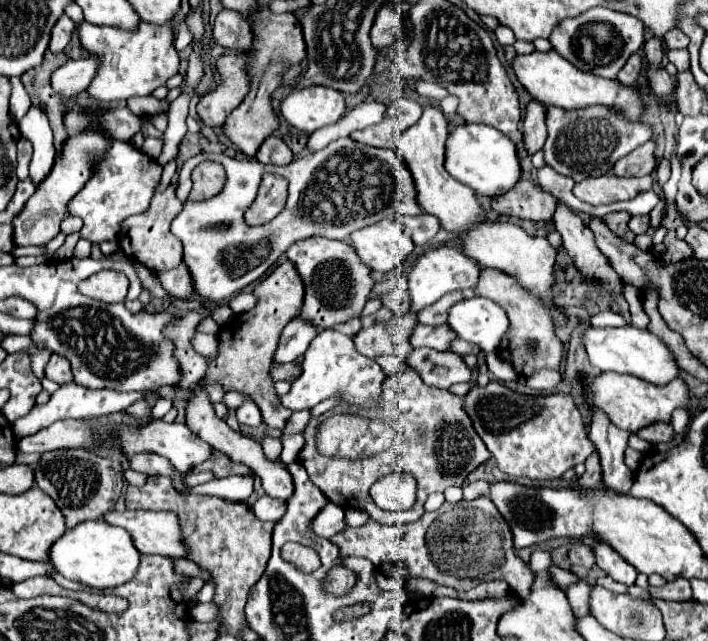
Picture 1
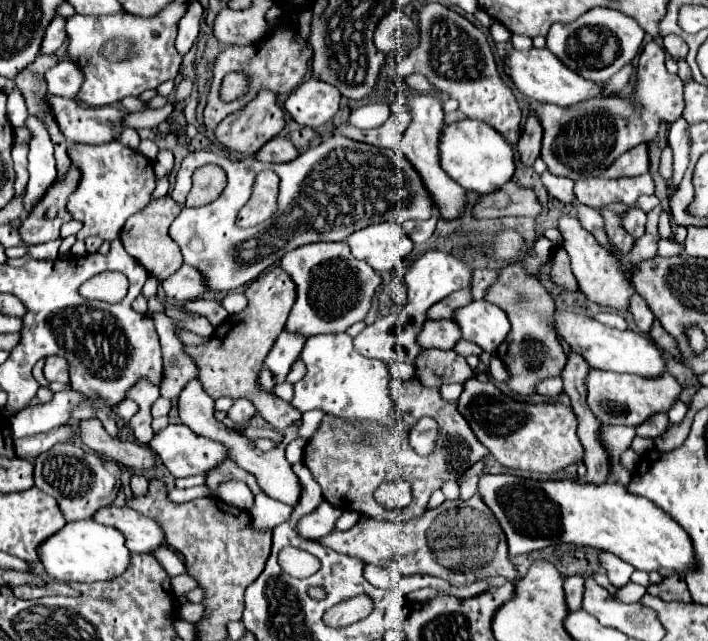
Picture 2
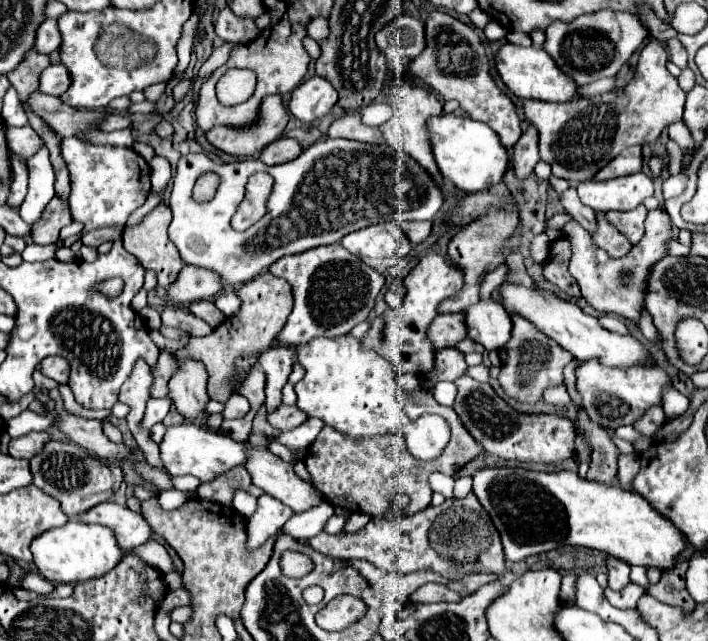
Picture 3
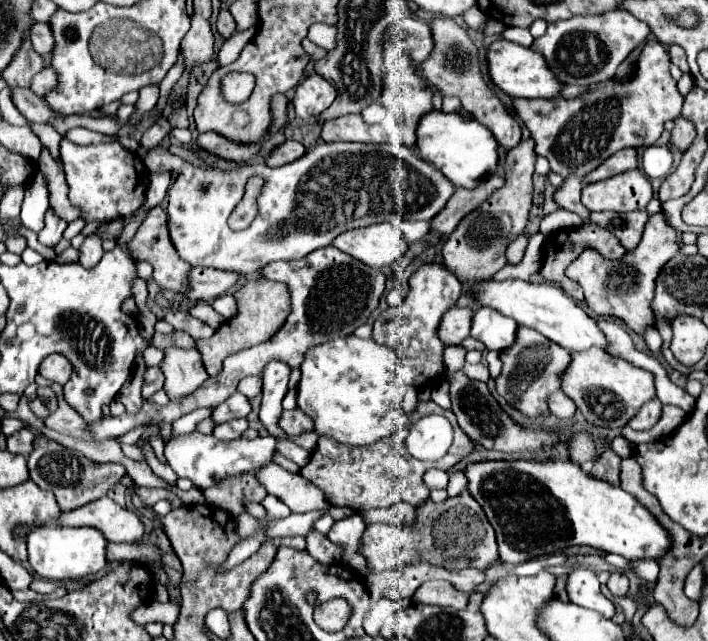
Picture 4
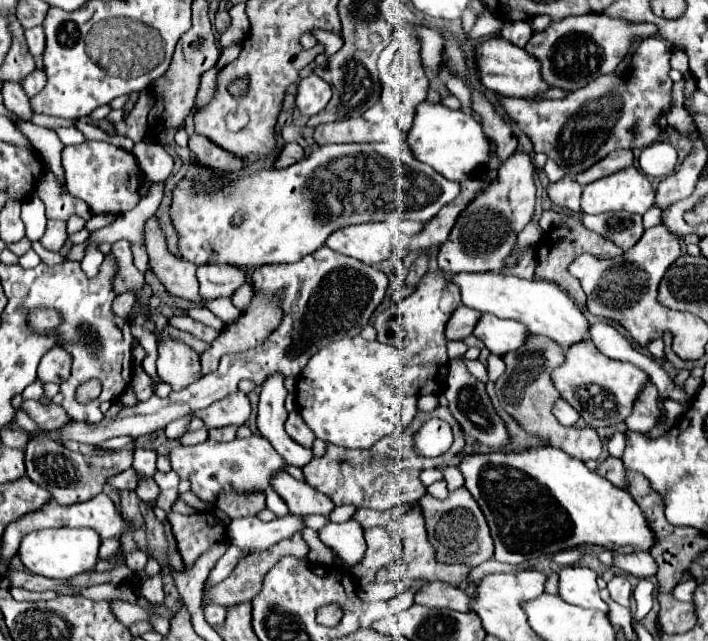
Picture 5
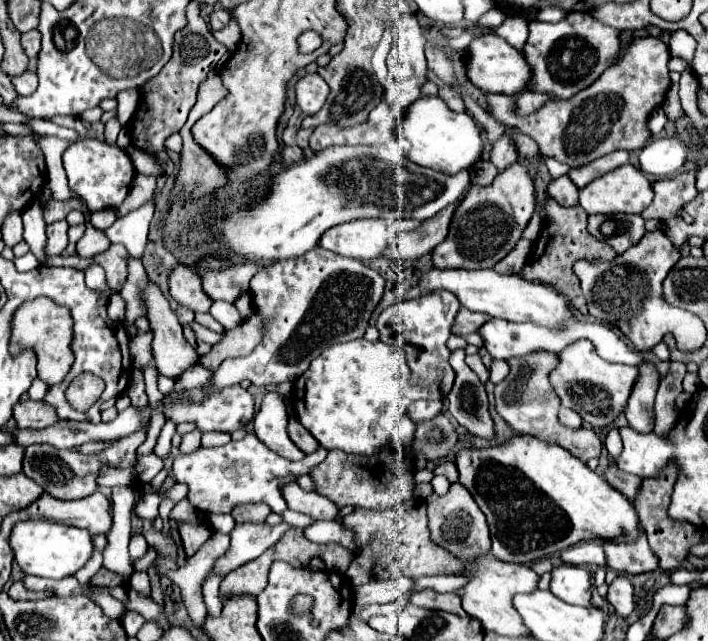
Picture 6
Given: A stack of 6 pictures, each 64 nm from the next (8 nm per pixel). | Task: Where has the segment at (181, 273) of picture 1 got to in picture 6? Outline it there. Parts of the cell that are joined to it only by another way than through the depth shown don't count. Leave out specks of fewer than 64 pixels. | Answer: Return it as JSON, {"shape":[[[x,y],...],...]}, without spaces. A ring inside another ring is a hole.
{"shape":[[[244,262],[222,272],[206,272],[202,276],[204,292],[212,300],[236,302],[240,296],[248,294],[248,282],[254,274],[258,274],[258,270],[262,270],[262,264]]]}

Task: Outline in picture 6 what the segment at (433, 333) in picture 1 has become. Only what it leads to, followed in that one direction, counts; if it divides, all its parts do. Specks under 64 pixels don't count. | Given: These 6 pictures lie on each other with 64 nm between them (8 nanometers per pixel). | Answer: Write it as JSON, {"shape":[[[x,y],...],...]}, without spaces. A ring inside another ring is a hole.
{"shape":[[[460,308],[452,332],[460,334],[460,336],[468,336],[470,332],[478,332],[478,328],[482,324],[486,324],[486,320],[490,320],[490,316],[480,314],[480,312],[470,312],[466,308]]]}

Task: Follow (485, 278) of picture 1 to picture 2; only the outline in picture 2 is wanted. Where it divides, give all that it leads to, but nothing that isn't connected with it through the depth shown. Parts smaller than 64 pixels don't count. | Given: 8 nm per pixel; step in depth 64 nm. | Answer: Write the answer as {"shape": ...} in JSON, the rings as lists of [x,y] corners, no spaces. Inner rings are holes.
{"shape":[[[510,264],[502,268],[498,280],[488,288],[486,300],[500,306],[508,314],[510,324],[512,324],[512,330],[506,338],[508,350],[504,356],[504,364],[510,374],[510,378],[506,380],[508,388],[520,396],[536,394],[538,382],[550,376],[560,376],[568,360],[562,344],[558,342],[550,326],[550,316],[554,312],[554,300],[534,276],[526,276],[526,270],[520,264]]]}

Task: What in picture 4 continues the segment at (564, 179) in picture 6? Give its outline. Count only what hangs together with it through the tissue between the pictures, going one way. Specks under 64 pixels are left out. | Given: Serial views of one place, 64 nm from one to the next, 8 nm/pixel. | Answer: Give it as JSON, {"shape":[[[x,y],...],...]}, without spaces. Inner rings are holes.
{"shape":[[[568,176],[560,188],[556,188],[554,192],[554,202],[564,208],[564,210],[570,210],[570,212],[576,212],[578,216],[586,218],[588,216],[588,210],[582,206],[580,202],[580,190],[582,190],[582,184],[578,178],[574,176]]]}

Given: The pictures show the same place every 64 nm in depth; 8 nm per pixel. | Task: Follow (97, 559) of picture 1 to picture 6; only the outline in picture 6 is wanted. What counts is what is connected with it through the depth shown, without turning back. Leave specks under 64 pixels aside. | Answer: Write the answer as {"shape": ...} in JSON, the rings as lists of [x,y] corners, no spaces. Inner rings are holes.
{"shape":[[[22,520],[16,522],[10,540],[12,556],[18,562],[18,566],[24,570],[28,576],[40,576],[40,578],[52,578],[60,580],[66,576],[76,574],[84,566],[84,562],[90,558],[94,544],[90,540],[90,532],[66,524],[54,524],[46,520]]]}

